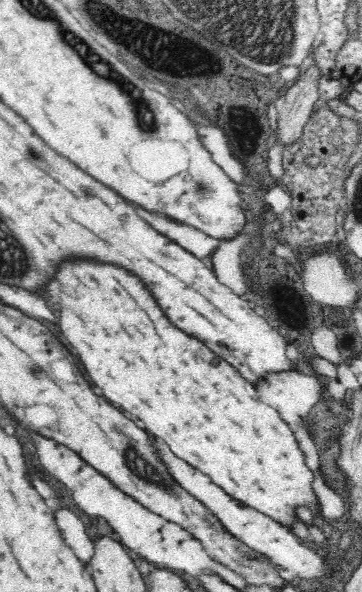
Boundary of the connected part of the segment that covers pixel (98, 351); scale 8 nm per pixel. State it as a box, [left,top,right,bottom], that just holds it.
[45,262,332,536]

